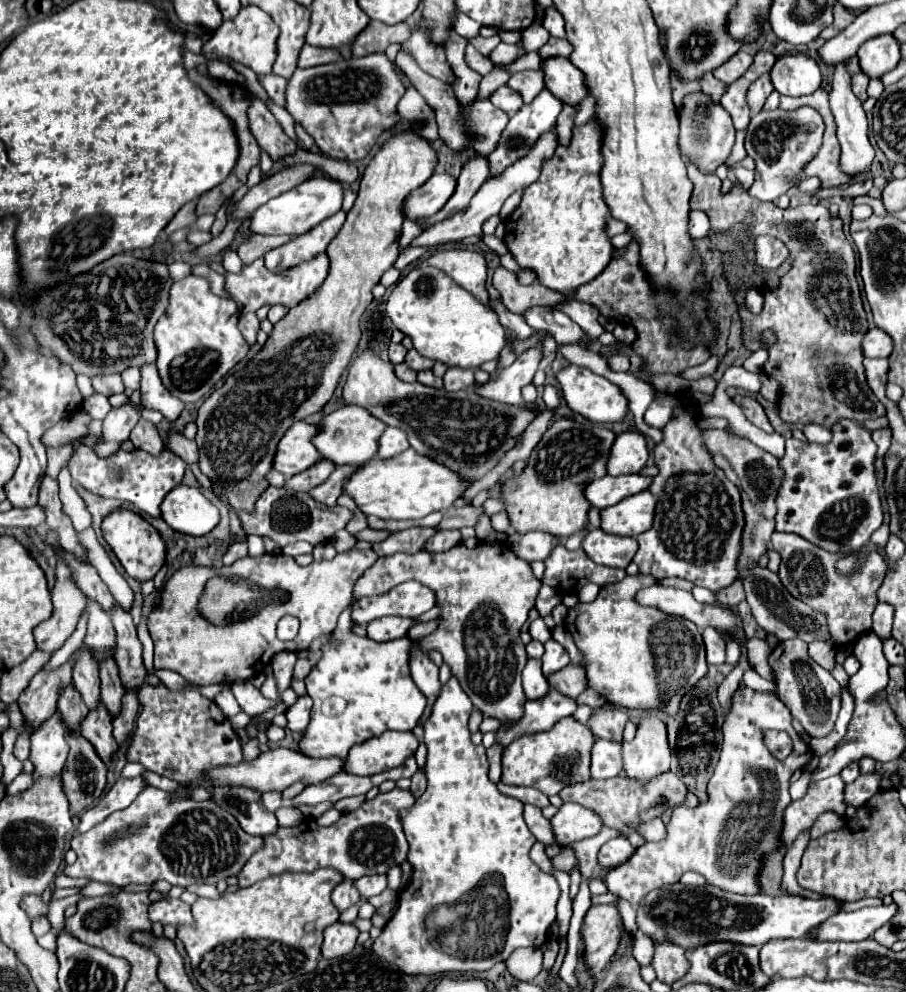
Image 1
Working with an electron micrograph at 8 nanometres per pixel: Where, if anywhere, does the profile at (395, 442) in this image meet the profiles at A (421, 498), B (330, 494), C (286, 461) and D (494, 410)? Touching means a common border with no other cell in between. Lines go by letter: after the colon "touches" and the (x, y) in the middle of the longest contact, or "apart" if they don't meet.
A: touches (392, 456)
B: apart
C: apart
D: touches (400, 430)

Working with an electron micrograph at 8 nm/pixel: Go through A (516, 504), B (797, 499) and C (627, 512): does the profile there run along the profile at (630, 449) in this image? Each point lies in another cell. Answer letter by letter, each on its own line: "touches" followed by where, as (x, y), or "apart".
A: touches (608, 455)
B: apart
C: apart

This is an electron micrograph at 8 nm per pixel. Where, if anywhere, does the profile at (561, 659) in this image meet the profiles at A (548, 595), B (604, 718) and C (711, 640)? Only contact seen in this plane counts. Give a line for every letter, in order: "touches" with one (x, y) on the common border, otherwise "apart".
A: apart
B: apart
C: apart

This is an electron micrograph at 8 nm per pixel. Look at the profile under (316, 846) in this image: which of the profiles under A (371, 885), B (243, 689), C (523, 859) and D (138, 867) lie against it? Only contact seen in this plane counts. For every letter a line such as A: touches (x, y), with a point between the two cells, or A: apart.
A: touches (368, 875)
B: apart
C: touches (402, 827)
D: touches (250, 857)

